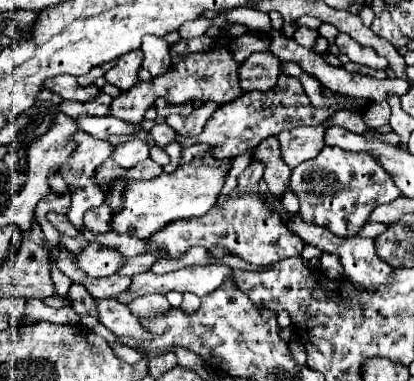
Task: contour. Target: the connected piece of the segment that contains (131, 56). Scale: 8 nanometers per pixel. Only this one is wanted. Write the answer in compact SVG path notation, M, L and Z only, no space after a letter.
M130 51L126 53L126 57L122 57L122 61L116 63L116 67L108 69L104 73L104 79L112 85L116 85L120 91L128 91L134 85L140 83L138 79L138 69L142 65L142 51Z

